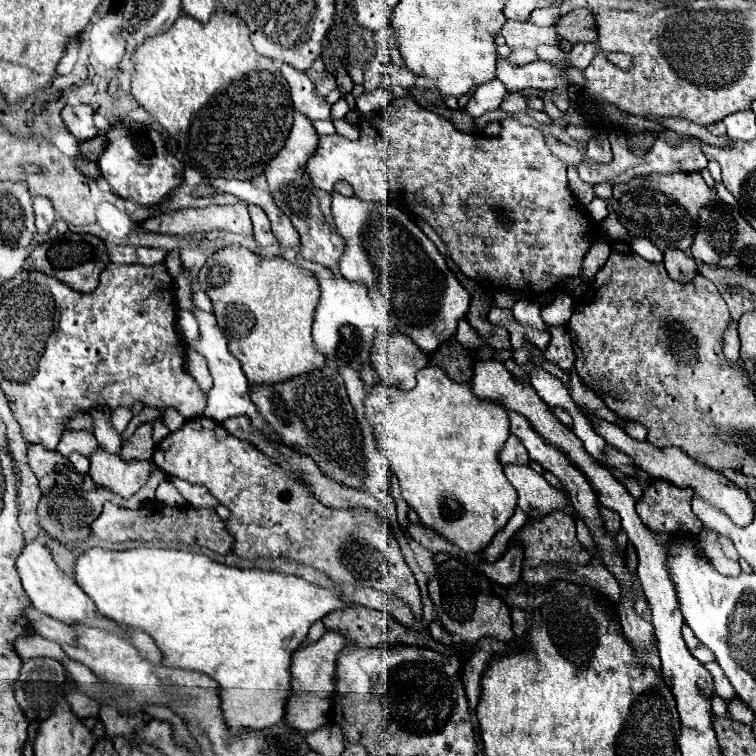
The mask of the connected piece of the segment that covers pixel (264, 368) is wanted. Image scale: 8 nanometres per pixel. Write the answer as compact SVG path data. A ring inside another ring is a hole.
M226 247L214 253L206 265L198 273L198 281L202 291L212 301L212 313L216 317L218 327L228 337L228 349L234 357L238 357L242 371L248 379L248 385L276 385L288 381L298 375L306 375L324 365L324 357L312 349L312 323L314 311L320 301L320 289L312 273L302 271L300 267L284 261L282 257L266 259L244 247ZM288 309L308 309L308 317L302 313L294 313Z

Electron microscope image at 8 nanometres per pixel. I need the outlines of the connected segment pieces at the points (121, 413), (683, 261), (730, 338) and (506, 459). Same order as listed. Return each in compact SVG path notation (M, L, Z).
M118 407L118 409L114 409L114 411L112 411L112 415L110 415L110 425L114 427L114 431L116 431L118 435L122 435L122 433L124 433L124 429L126 429L126 425L130 423L130 419L132 419L130 409Z
M666 249L664 251L664 267L674 281L690 281L698 273L696 261L680 249Z
M732 321L728 331L724 333L724 355L730 363L740 363L738 349L740 349L740 339L738 339L738 331L736 331L736 323Z
M510 435L510 437L506 439L506 443L504 443L502 449L498 451L498 455L500 455L500 463L504 463L504 465L506 465L506 463L520 463L520 465L524 465L524 463L530 461L524 445L522 445L520 439L514 437L514 435Z

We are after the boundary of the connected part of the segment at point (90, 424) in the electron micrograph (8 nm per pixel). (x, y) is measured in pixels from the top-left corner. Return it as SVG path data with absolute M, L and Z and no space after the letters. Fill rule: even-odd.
M78 413L70 423L68 423L68 429L86 429L86 431L92 431L94 433L94 419L88 415L88 413Z

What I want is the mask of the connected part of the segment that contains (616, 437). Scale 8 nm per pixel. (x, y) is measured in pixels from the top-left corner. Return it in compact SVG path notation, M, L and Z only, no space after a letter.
M600 421L600 425L594 425L596 433L602 435L606 439L608 445L616 447L616 449L622 449L624 453L628 453L630 457L636 457L636 461L640 461L640 469L644 469L646 473L650 473L652 477L656 479L664 479L680 489L692 489L694 495L702 497L706 503L710 503L712 507L716 507L718 511L726 513L736 525L750 525L752 523L752 517L754 517L754 503L750 501L748 493L738 489L732 481L728 481L722 473L716 473L708 467L704 467L702 463L690 459L682 449L678 447L664 447L664 449L656 449L654 445L648 445L646 441L638 443L636 439L628 437L624 429L620 429L618 425L612 425L612 423L604 423Z

